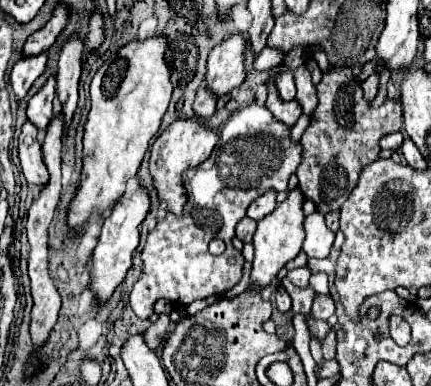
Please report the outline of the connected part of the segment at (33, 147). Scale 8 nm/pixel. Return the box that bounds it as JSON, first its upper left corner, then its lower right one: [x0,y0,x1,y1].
[19,121,49,187]

